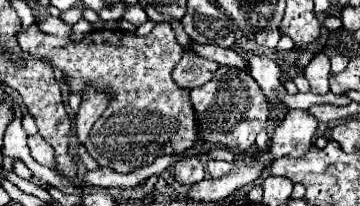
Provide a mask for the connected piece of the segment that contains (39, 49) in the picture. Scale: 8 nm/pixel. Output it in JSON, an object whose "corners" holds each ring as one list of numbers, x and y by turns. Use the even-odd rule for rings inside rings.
{"corners":[[34,23,28,29,20,31,20,47,40,59,46,59,50,65,58,67,62,73,68,75,68,89,72,93,82,93,84,85,92,83,96,87,108,87,112,91,112,101,106,109,106,113,94,123,84,147,86,151,98,161,100,167,110,167,120,173,130,173,134,169,140,169,142,165,152,163,160,155,168,153,182,153,196,145,200,139,198,125,196,125,196,113,190,101,190,91,180,89,174,79,172,71,178,65,178,61,184,55,182,45,176,41,176,33,170,25,154,25,154,29,146,37,136,37,126,31,92,31,88,37,80,43,74,43,70,39,60,39,54,35,42,33]]}

